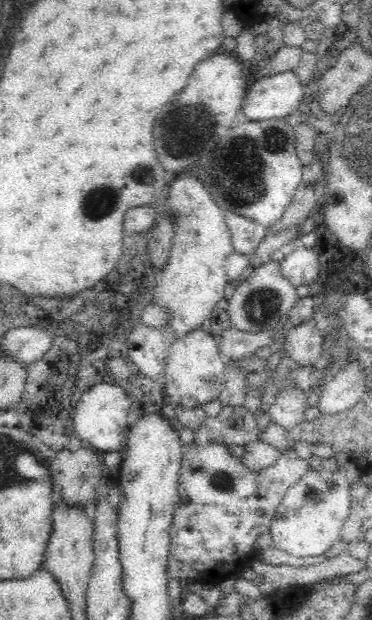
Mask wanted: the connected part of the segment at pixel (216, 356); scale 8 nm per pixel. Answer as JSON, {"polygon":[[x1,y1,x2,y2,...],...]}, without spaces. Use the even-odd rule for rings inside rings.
{"polygon":[[201,328,170,341,167,348,166,366,162,372,164,399,168,399,174,406,193,407,218,398,226,382,226,363,227,361,222,358,218,350,216,336,202,331]]}

